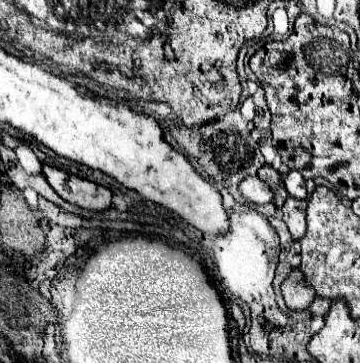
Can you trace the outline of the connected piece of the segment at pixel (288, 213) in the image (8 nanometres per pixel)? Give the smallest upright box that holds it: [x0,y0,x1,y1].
[282,197,306,239]

